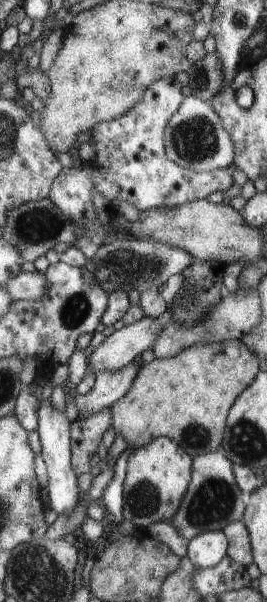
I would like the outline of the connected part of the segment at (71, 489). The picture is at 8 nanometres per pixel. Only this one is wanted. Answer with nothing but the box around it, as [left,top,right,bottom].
[37,399,77,515]

